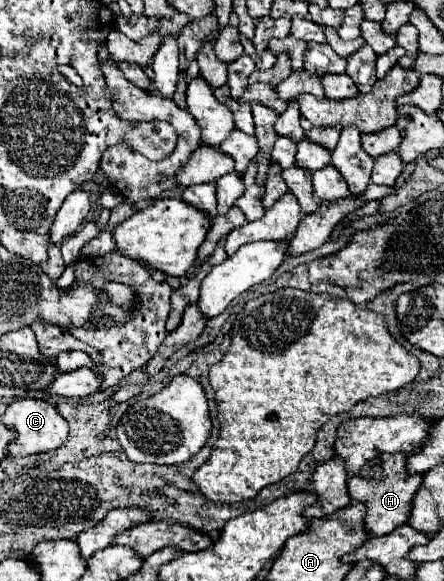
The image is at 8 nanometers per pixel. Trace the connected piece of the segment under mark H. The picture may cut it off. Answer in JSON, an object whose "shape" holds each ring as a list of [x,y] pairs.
{"shape":[[[385,453],[383,457],[383,479],[379,483],[375,483],[369,477],[351,477],[347,481],[347,493],[351,497],[351,501],[363,503],[367,507],[367,515],[365,515],[365,529],[369,529],[369,535],[387,535],[393,529],[397,529],[399,525],[407,523],[409,513],[411,513],[411,501],[413,495],[417,493],[423,477],[421,475],[409,475],[405,471],[405,461],[407,457],[403,453]]]}

